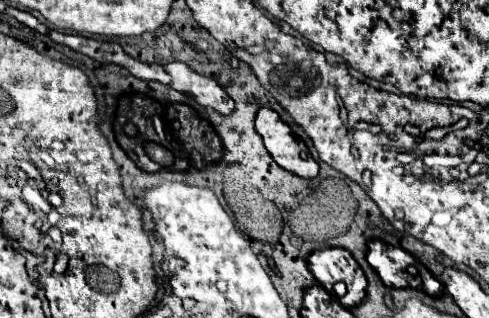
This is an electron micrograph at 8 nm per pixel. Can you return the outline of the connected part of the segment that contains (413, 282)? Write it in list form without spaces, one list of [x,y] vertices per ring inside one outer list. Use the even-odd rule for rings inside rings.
[[[378,238],[368,240],[366,260],[390,288],[416,288],[430,296],[438,296],[442,290],[440,280],[436,280],[412,254]]]

